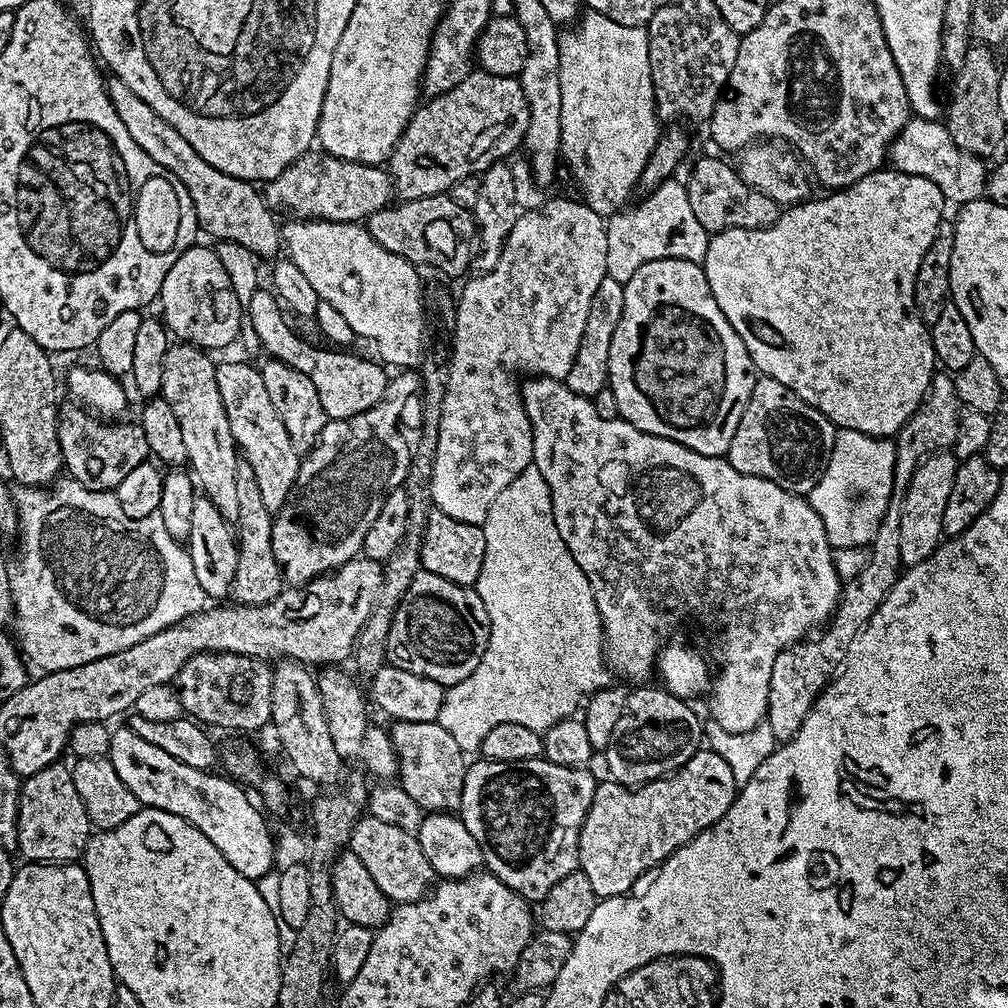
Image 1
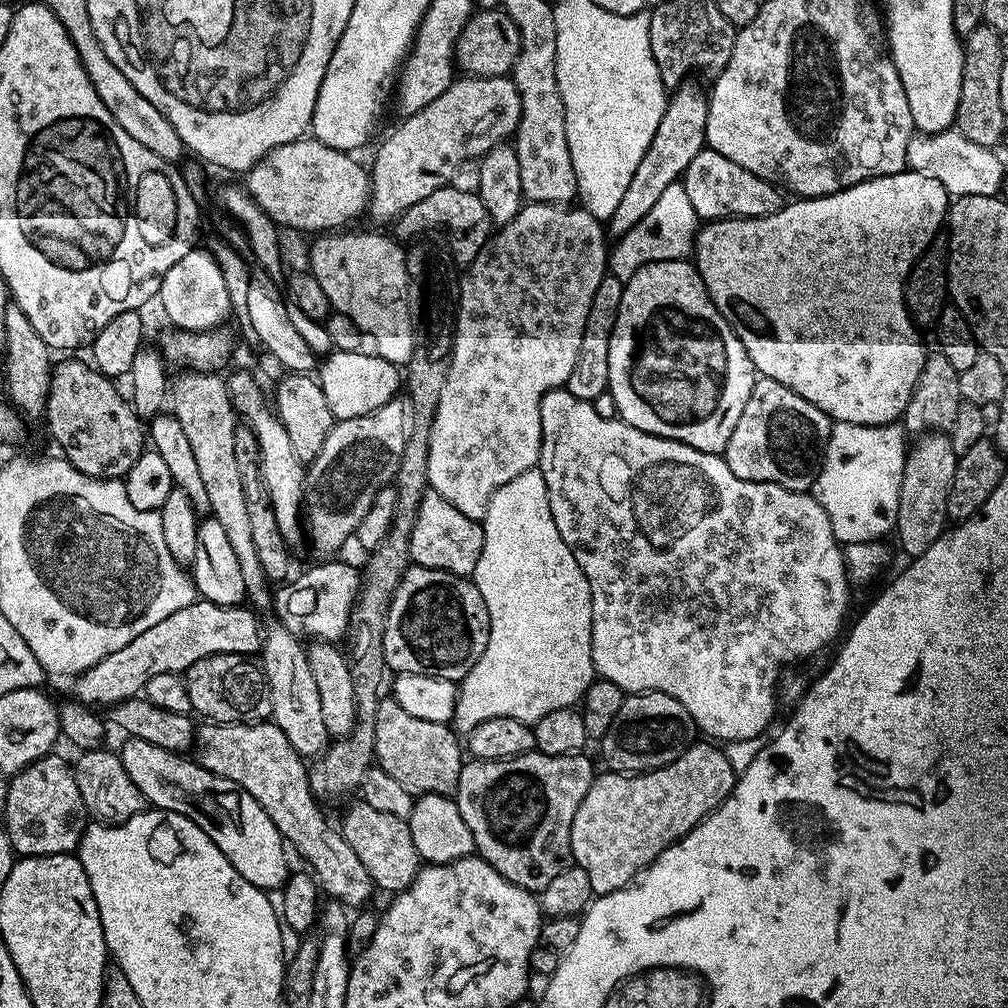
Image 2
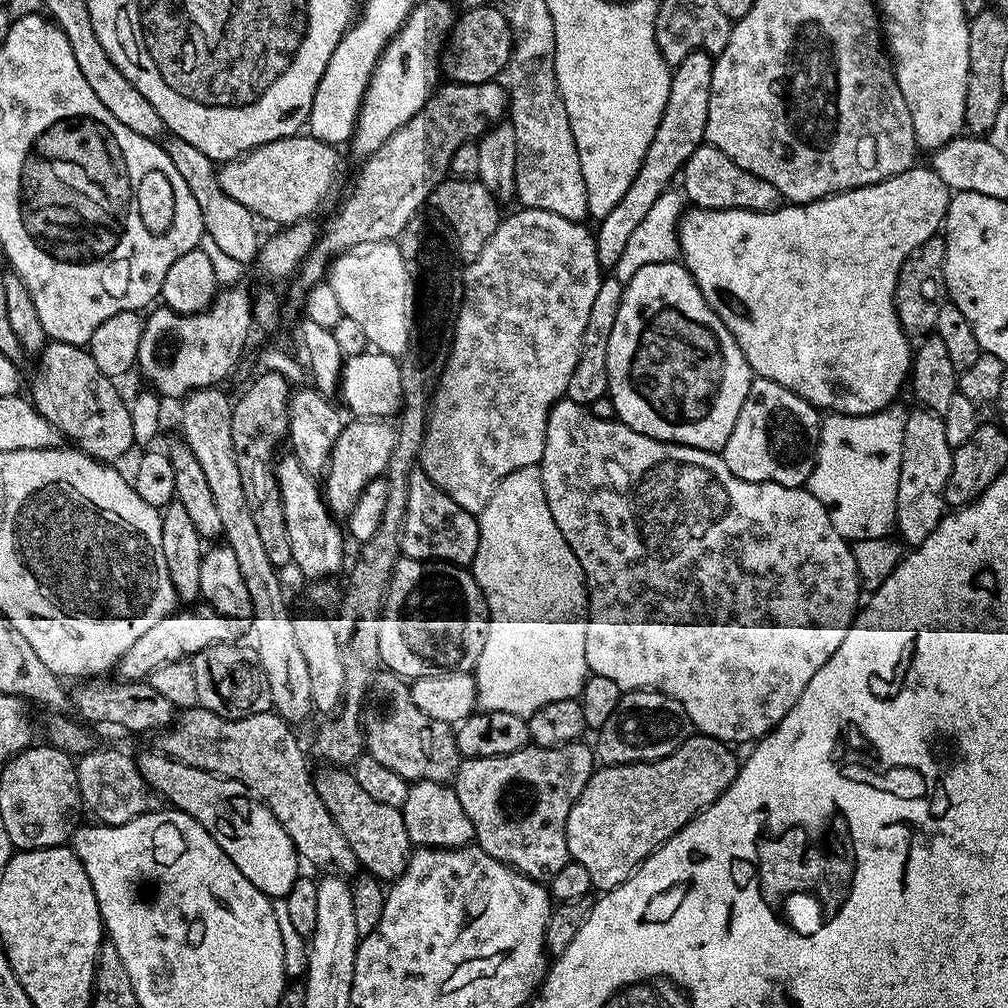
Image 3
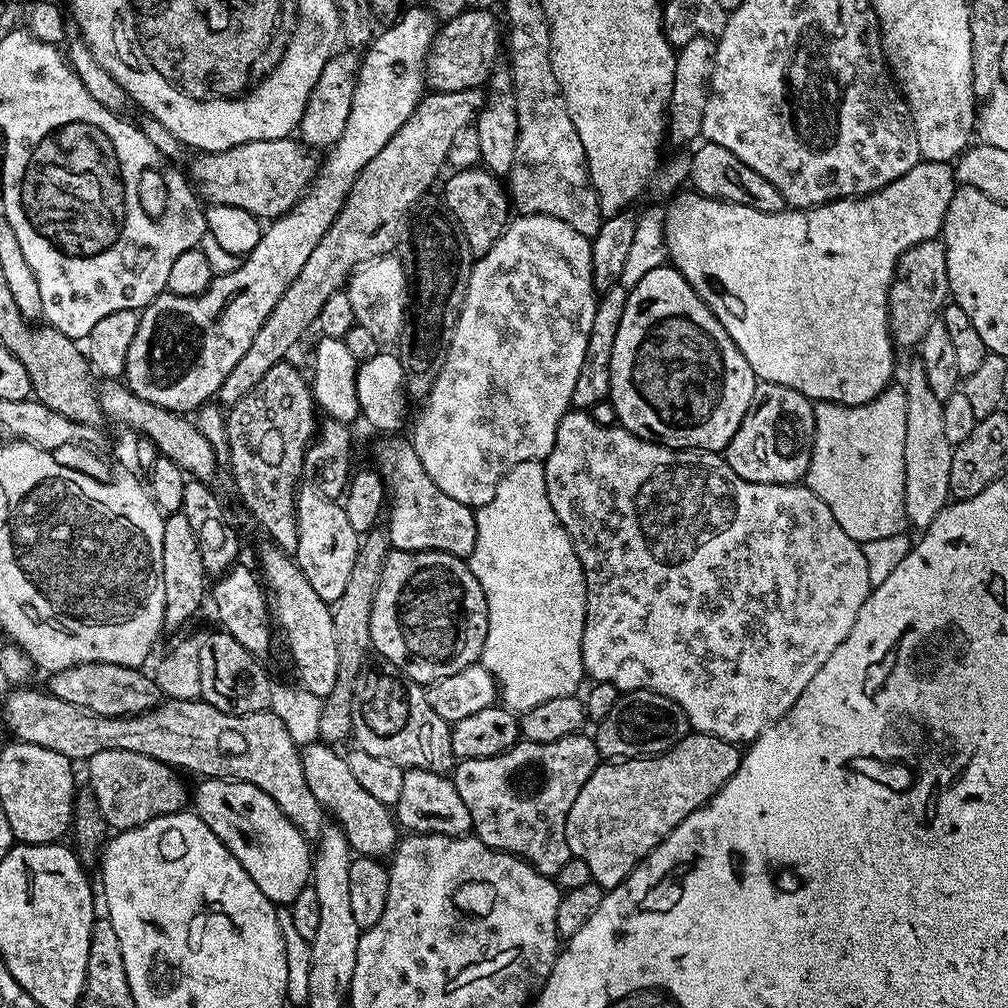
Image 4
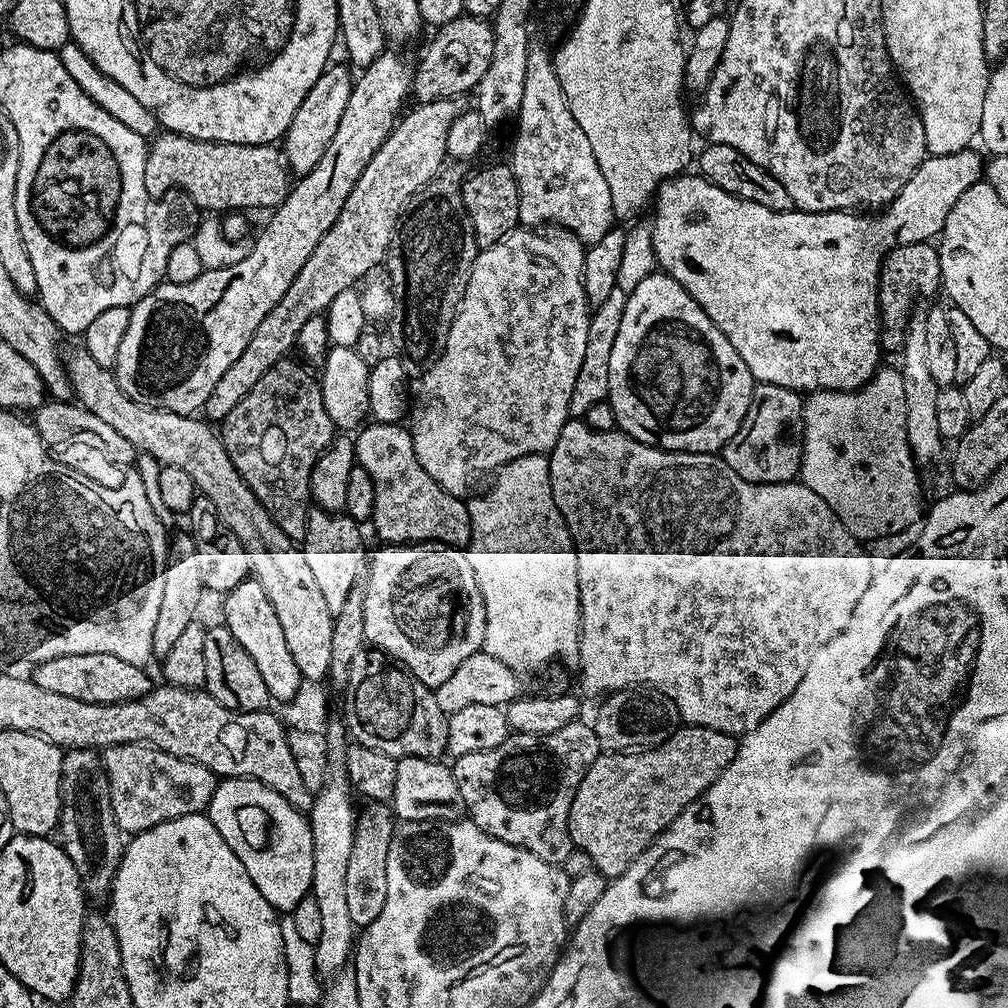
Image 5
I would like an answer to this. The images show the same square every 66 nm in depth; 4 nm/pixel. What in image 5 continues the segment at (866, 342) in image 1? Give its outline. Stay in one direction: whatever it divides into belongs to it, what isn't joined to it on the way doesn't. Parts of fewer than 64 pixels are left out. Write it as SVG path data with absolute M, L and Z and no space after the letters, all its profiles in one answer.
M965 150L945 156L928 156L918 166L918 170L912 175L910 182L906 182L906 186L902 186L900 193L879 214L861 214L856 210L850 212L801 212L799 210L775 212L753 200L738 198L734 194L714 186L699 174L693 174L693 176L679 174L665 180L657 188L654 197L656 213L653 214L650 224L655 263L667 276L679 282L696 299L698 306L702 306L702 310L714 322L714 326L718 326L718 330L722 330L722 334L726 334L730 346L734 346L734 350L738 350L742 362L746 362L753 381L793 388L794 391L801 394L811 394L817 390L852 392L855 388L862 387L882 364L880 361L880 356L882 357L880 329L878 327L880 307L876 302L876 286L880 277L880 263L884 260L884 256L890 249L897 248L900 244L923 244L939 237L954 202L958 202L960 195L970 186L981 183L985 172L985 161L983 159L980 161L976 150Z

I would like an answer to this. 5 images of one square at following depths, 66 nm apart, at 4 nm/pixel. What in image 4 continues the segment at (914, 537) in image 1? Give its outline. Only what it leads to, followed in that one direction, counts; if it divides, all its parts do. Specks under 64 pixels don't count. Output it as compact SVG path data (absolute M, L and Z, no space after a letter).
M912 362L908 368L908 377L902 381L902 387L906 394L906 480L904 486L904 509L906 518L911 527L926 530L934 518L949 503L948 487L950 486L950 462L952 461L952 450L954 445L946 442L946 433L942 423L942 406L944 401L939 400L926 382L926 376L922 366L918 362Z

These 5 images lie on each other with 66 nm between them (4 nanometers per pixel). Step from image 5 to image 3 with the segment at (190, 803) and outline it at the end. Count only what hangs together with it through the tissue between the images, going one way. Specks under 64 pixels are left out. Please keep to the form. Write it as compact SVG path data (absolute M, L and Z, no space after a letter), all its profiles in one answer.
M97 747L79 757L76 773L83 807L93 812L102 824L125 824L148 812L161 807L161 797L157 796L142 778L139 763L116 748Z

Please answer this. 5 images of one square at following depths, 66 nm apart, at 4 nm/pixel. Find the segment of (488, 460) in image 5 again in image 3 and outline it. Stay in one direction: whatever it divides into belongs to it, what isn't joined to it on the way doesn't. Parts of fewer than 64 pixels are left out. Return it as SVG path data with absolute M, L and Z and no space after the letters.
M521 207L513 216L505 215L500 221L498 230L490 234L490 242L486 242L482 254L474 258L463 269L464 297L460 299L460 313L456 319L456 333L452 339L452 353L444 367L440 384L436 387L436 397L432 399L432 411L428 413L428 429L424 435L424 448L420 451L419 463L422 471L462 510L479 514L490 502L494 490L514 470L522 470L539 465L546 446L546 422L550 410L560 400L565 399L570 386L570 374L574 374L574 366L578 366L582 334L586 334L586 322L590 318L590 306L594 306L594 298L598 294L598 286L602 279L602 269L598 262L598 250L593 229L587 223L570 218L562 218L562 214L554 214L541 208Z

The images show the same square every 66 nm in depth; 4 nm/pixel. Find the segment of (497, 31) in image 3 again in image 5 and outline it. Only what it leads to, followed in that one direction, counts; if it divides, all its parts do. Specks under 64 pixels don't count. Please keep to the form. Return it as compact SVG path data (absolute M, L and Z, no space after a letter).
M463 14L437 27L432 34L432 41L425 46L420 61L414 64L410 96L416 104L456 100L463 92L471 93L478 86L482 74L486 74L486 66L494 52L491 23L479 16Z

